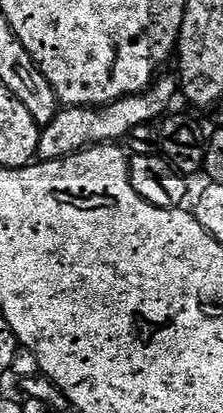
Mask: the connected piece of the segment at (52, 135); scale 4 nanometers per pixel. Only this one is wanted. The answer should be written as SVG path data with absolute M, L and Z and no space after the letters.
M158 78L143 92L138 92L134 96L125 96L122 100L114 100L110 104L103 104L101 108L63 107L52 118L52 122L39 131L37 159L39 161L64 160L77 156L87 148L125 141L126 135L136 130L136 126L154 124L159 118L165 117L168 112L166 107L173 102L174 95L177 97L179 92L180 85L177 79Z

